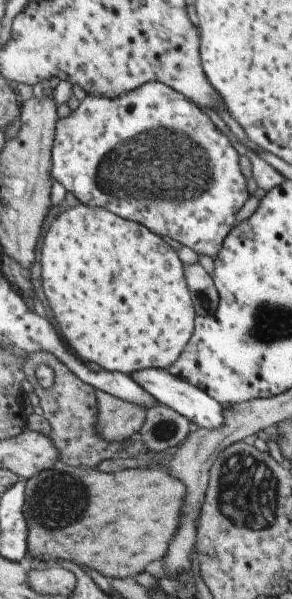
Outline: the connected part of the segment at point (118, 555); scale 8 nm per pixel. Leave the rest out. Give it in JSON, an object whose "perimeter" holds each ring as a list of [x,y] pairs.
{"perimeter":[[[67,465],[64,470],[48,469],[25,480],[24,518],[28,524],[28,554],[38,560],[44,558],[44,562],[70,560],[108,576],[109,580],[134,577],[148,564],[162,560],[168,552],[168,542],[178,528],[184,482],[180,482],[180,478],[172,478],[167,467],[156,467],[160,466],[137,466],[136,470],[106,473],[92,467]]]}

